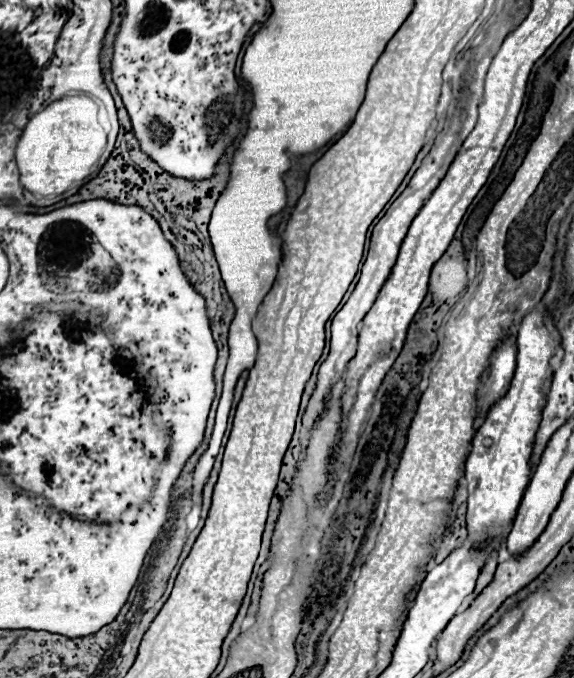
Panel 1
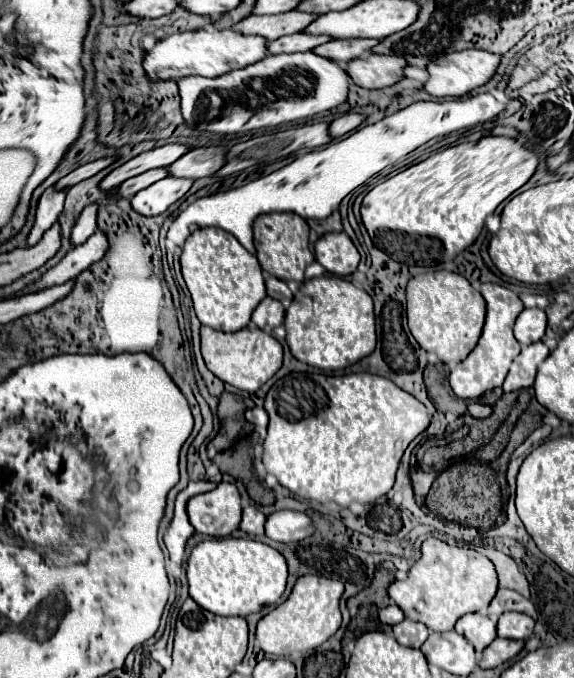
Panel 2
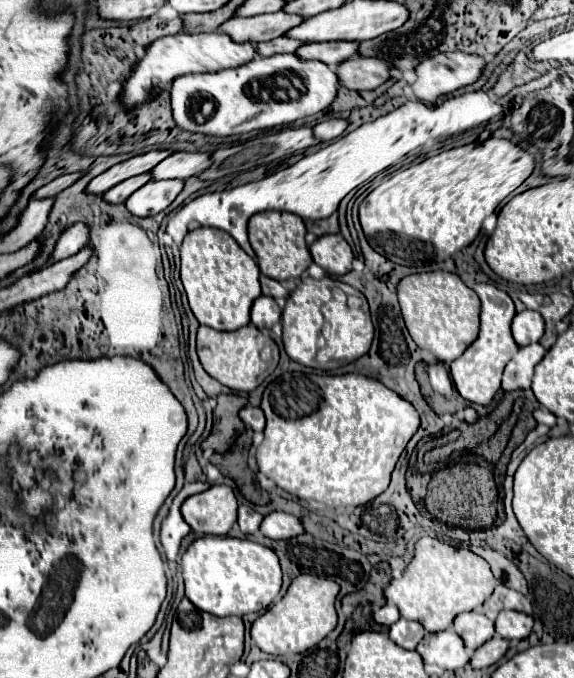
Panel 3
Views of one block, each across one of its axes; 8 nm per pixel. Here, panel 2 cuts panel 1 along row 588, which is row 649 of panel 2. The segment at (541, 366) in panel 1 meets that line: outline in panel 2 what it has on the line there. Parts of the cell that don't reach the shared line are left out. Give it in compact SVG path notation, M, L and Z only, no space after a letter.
M464 614L456 622L456 632L462 634L480 656L482 650L496 638L496 624L482 614Z

